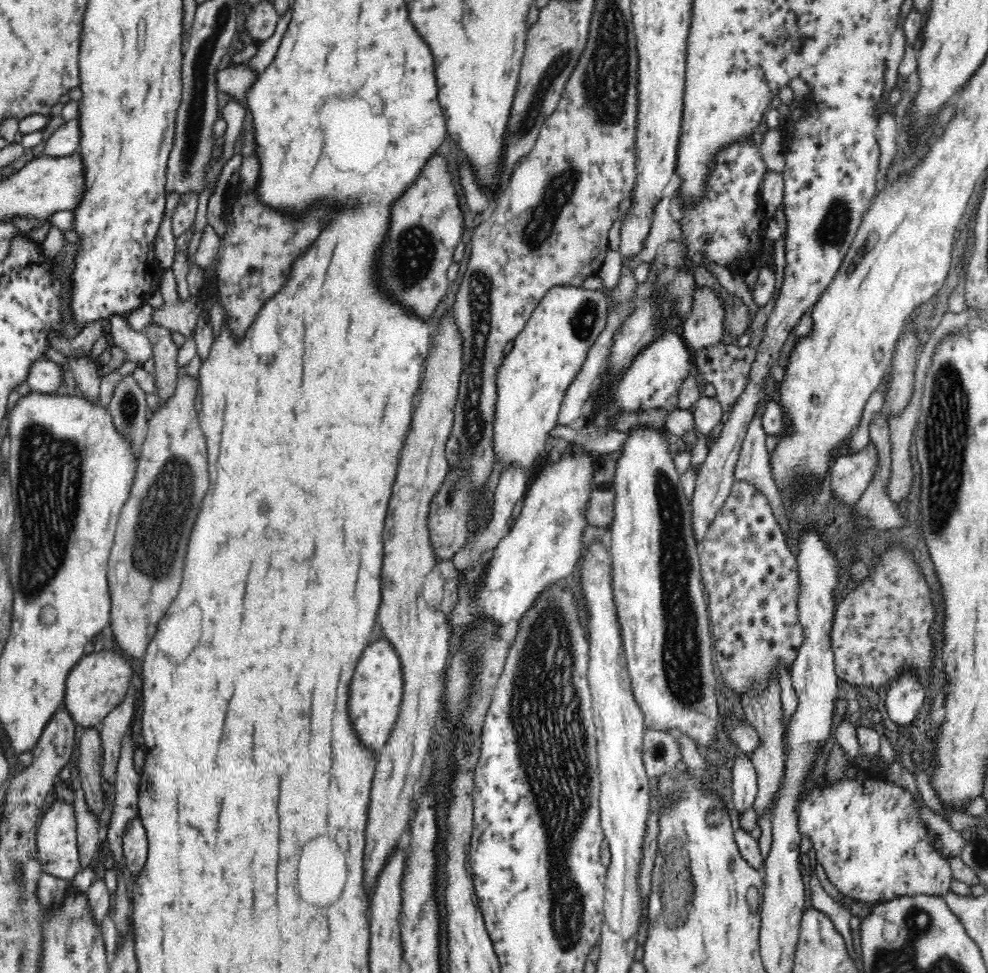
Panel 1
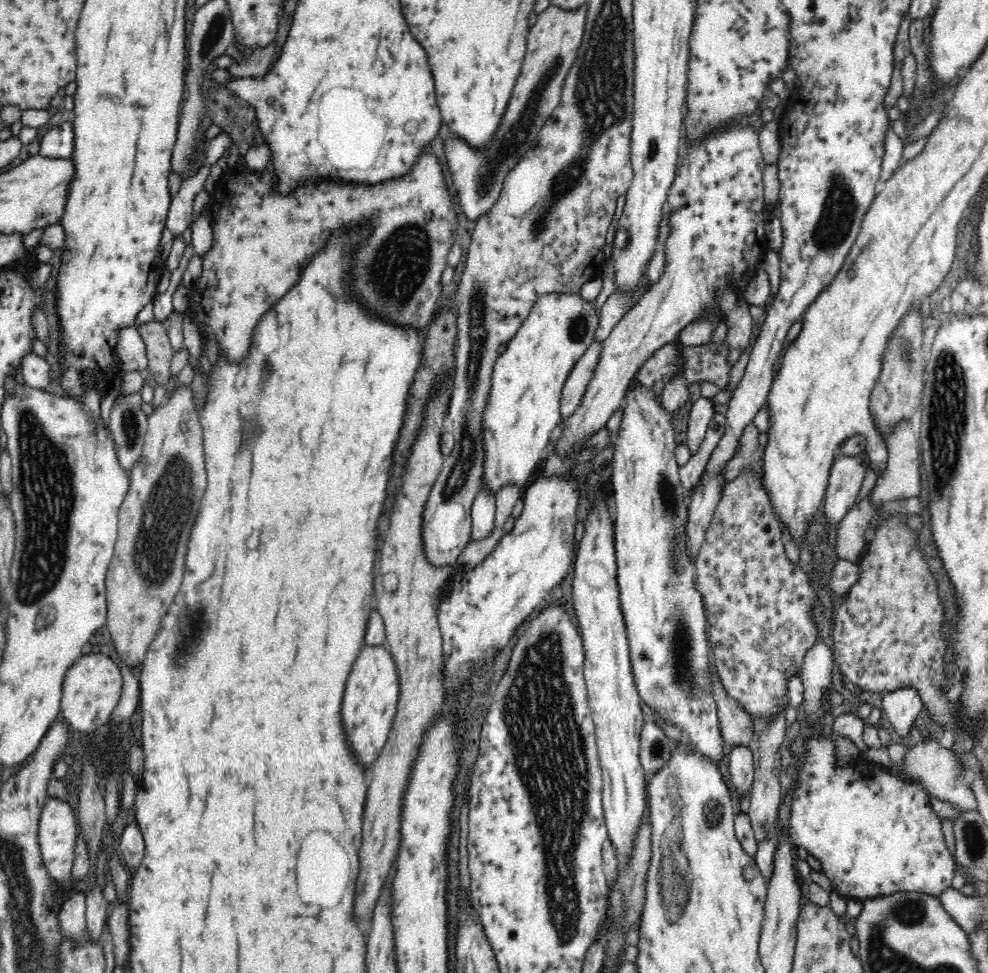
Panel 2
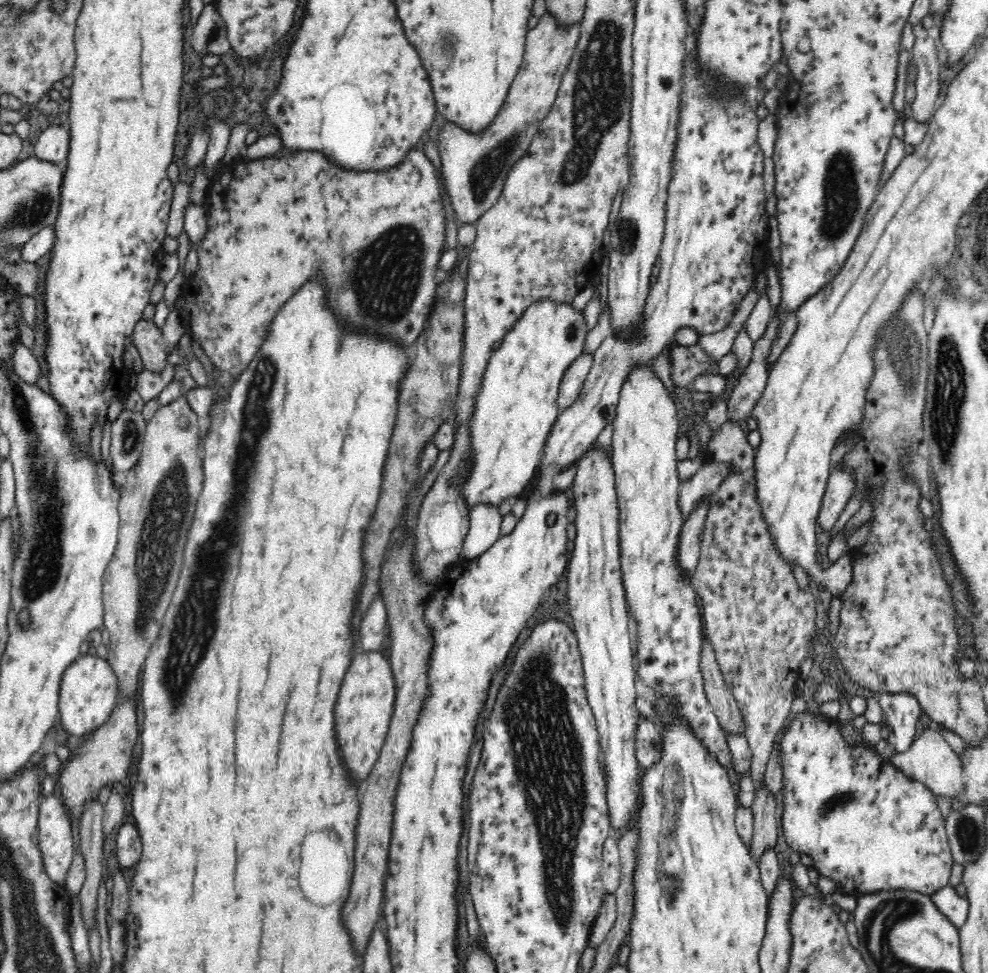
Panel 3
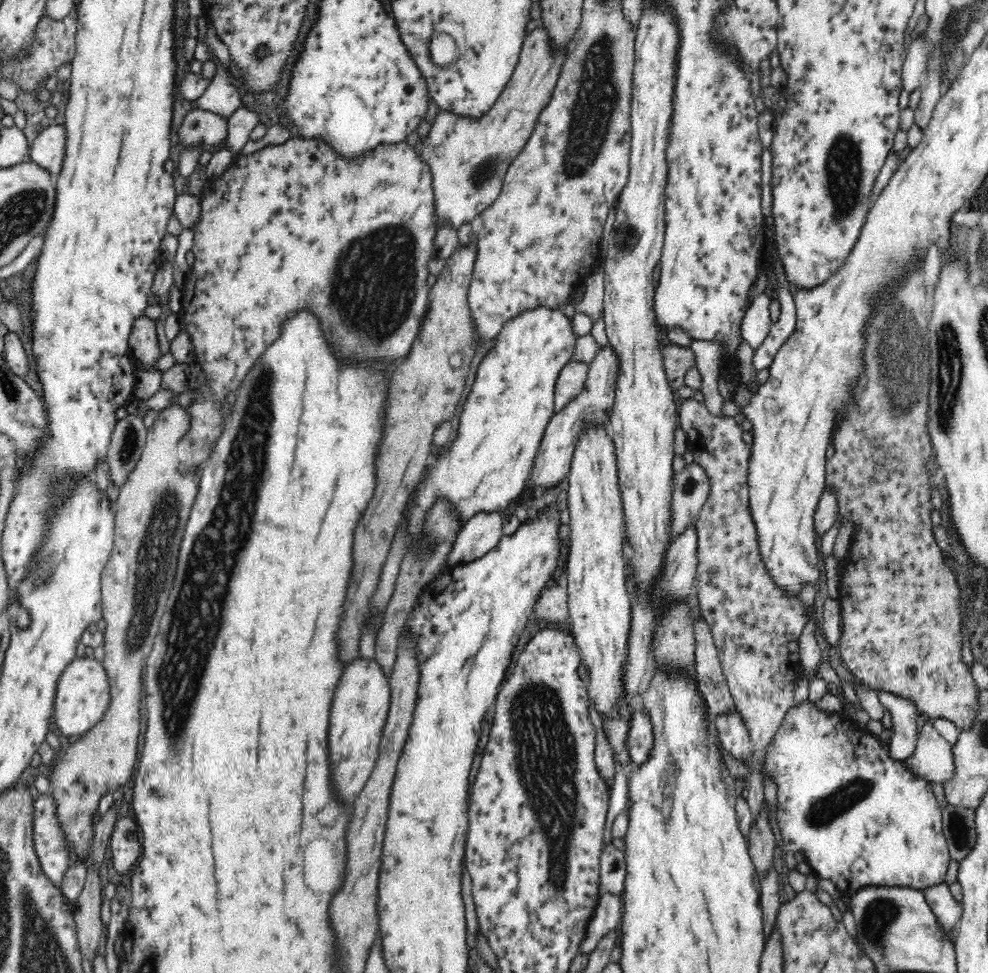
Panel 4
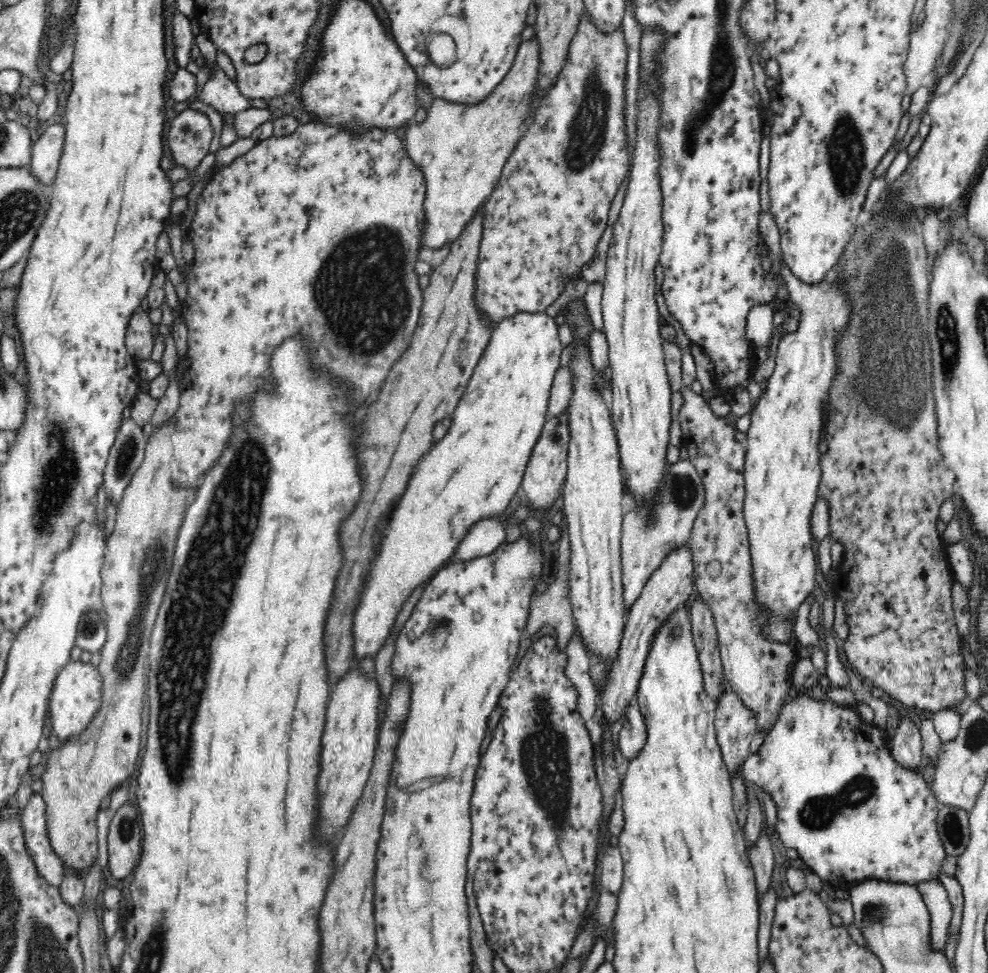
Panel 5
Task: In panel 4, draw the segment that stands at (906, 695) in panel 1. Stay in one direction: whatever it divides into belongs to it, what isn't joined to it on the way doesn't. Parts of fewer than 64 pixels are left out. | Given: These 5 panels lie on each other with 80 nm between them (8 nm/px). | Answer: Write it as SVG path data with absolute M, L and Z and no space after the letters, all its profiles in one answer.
M877 691L879 701L892 715L894 735L889 743L889 755L897 761L905 762L914 754L918 740L916 716L919 710L910 700L891 692Z

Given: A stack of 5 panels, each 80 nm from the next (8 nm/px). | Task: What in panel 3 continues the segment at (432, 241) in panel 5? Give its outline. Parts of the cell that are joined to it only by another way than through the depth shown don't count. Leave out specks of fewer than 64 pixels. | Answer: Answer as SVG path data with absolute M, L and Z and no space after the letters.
M546 12L525 38L522 64L510 85L494 120L480 132L470 132L455 122L444 123L436 138L441 157L438 180L441 180L440 198L448 196L456 222L475 223L502 194L508 171L526 154L538 124L546 118L560 89L562 76L574 54L580 36L580 24L560 29L556 19Z

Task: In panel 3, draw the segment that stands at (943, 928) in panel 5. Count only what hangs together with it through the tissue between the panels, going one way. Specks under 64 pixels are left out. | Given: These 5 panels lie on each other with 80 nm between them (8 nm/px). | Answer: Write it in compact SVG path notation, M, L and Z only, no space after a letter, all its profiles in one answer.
M949 884L942 886L928 896L932 899L932 903L936 905L938 911L944 914L955 927L960 927L966 923L969 914L968 899L958 896L952 886Z

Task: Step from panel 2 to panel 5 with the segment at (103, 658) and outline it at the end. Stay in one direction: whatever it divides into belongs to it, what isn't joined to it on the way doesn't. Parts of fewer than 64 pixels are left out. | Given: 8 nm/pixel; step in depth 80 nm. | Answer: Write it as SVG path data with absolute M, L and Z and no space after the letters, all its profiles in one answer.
M80 660L68 661L66 666L58 672L48 698L48 720L52 726L51 733L59 740L66 740L80 734L90 724L96 710L100 708L100 688L102 688L102 681L96 667Z

